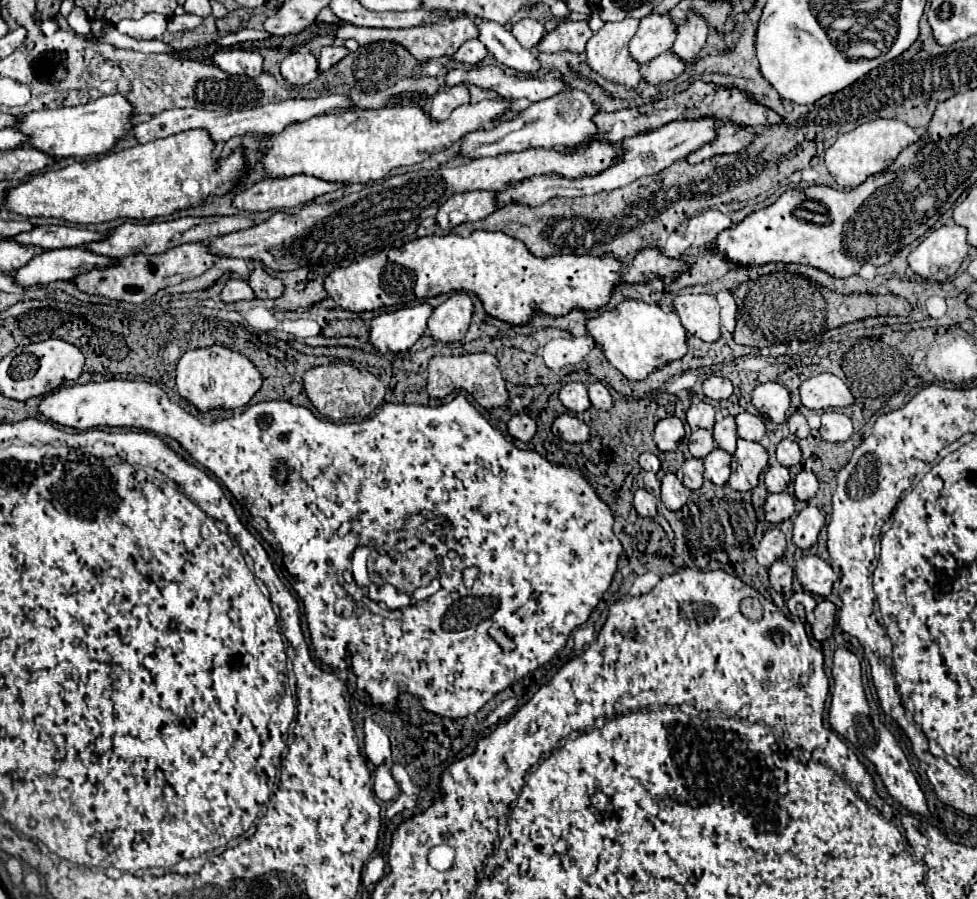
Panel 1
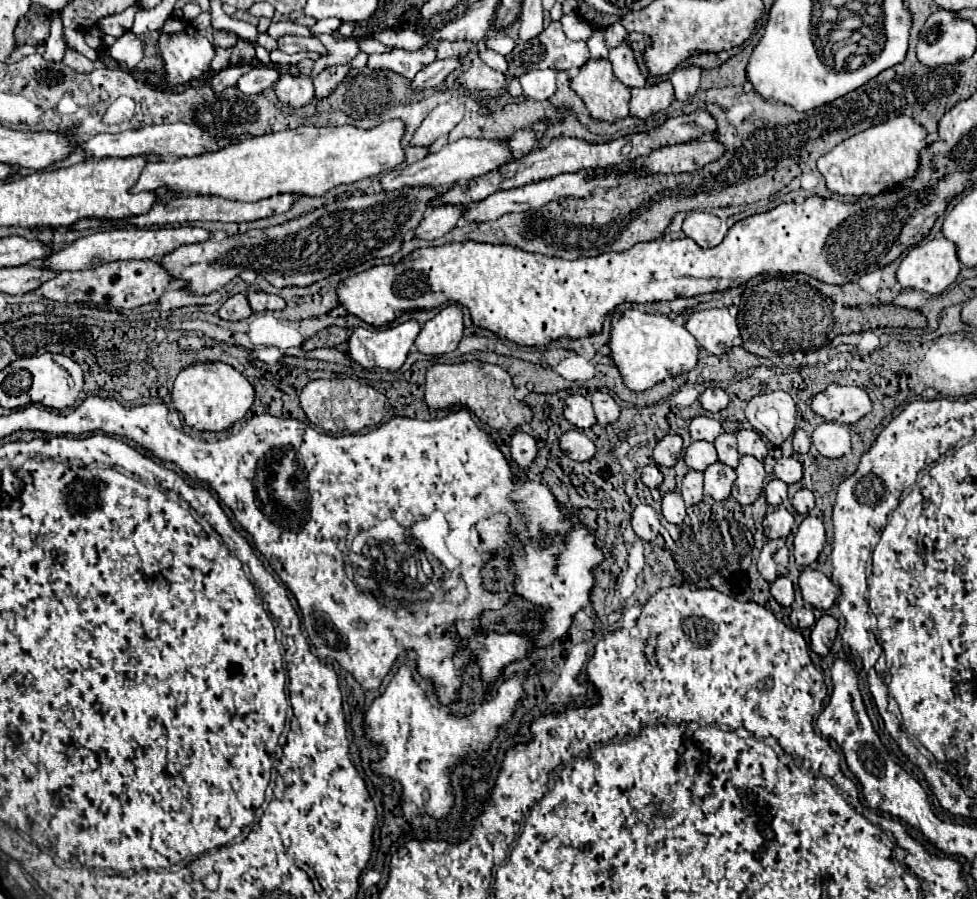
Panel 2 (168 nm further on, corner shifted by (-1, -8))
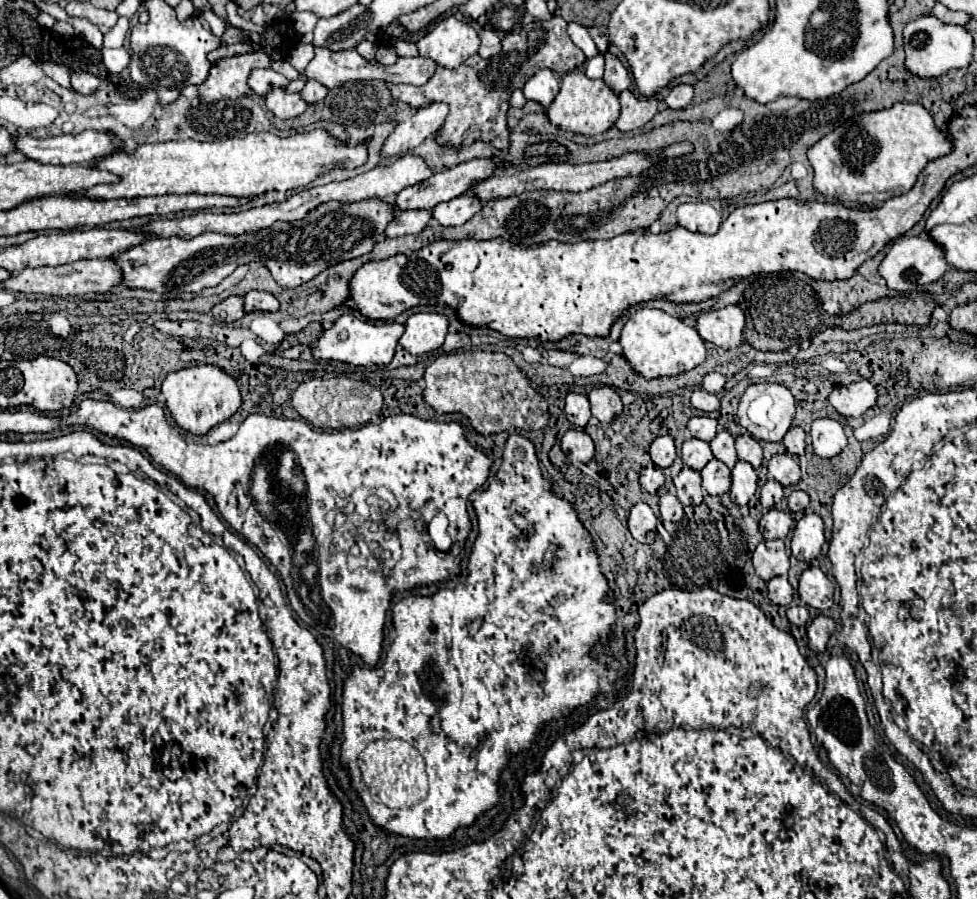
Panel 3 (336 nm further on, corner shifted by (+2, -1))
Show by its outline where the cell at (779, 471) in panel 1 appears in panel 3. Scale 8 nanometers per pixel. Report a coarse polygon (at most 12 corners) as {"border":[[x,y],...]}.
{"border":[[768,479],[760,491],[762,507],[782,499],[782,485]]}

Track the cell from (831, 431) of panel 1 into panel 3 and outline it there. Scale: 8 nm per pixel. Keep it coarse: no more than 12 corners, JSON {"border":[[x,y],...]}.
{"border":[[818,419],[810,427],[818,457],[836,457],[846,447],[838,421]]}

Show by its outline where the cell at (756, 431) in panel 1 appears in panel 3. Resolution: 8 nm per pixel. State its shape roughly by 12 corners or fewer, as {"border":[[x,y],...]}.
{"border":[[750,435],[736,439],[736,455],[754,469],[762,465],[762,447]]}

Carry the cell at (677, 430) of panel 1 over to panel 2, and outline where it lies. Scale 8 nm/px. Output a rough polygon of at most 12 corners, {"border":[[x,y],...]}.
{"border":[[667,434],[657,442],[653,458],[673,466],[681,456],[681,436]]}

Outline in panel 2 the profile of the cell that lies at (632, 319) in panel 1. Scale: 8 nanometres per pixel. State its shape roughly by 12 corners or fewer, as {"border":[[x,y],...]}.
{"border":[[659,314],[611,316],[611,358],[641,392],[697,364],[697,340]]}

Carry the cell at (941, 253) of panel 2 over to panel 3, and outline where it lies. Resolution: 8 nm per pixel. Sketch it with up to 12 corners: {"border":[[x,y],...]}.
{"border":[[926,233],[900,237],[878,273],[898,293],[938,281],[948,269]]}

